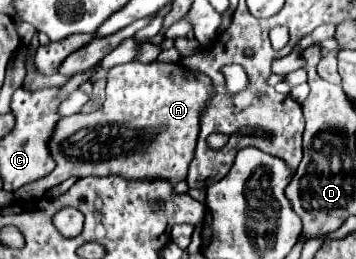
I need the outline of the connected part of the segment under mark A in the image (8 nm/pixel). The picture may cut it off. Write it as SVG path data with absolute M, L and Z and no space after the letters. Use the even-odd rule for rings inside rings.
M129 62L113 66L107 74L107 98L101 110L91 114L73 114L61 118L49 138L49 152L55 160L55 168L41 180L35 180L17 190L17 200L39 200L47 190L61 184L71 176L109 176L117 174L129 180L167 180L177 184L187 178L189 162L193 160L195 142L199 134L199 116L203 104L213 94L211 80L207 76L187 76L181 64L161 64L161 62ZM123 126L141 134L141 138L123 138Z

